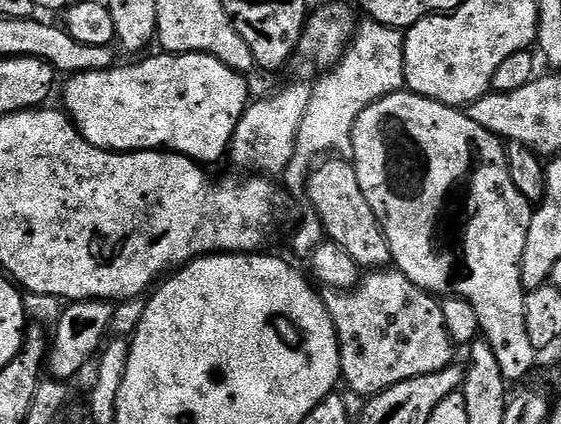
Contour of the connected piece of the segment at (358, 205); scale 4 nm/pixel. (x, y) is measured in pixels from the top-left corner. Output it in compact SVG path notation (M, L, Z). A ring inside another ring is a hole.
M330 156L319 161L306 180L306 198L320 216L325 237L345 248L360 268L386 268L391 265L388 240L378 223L376 212L372 212L372 204L364 200L353 161L342 156Z

